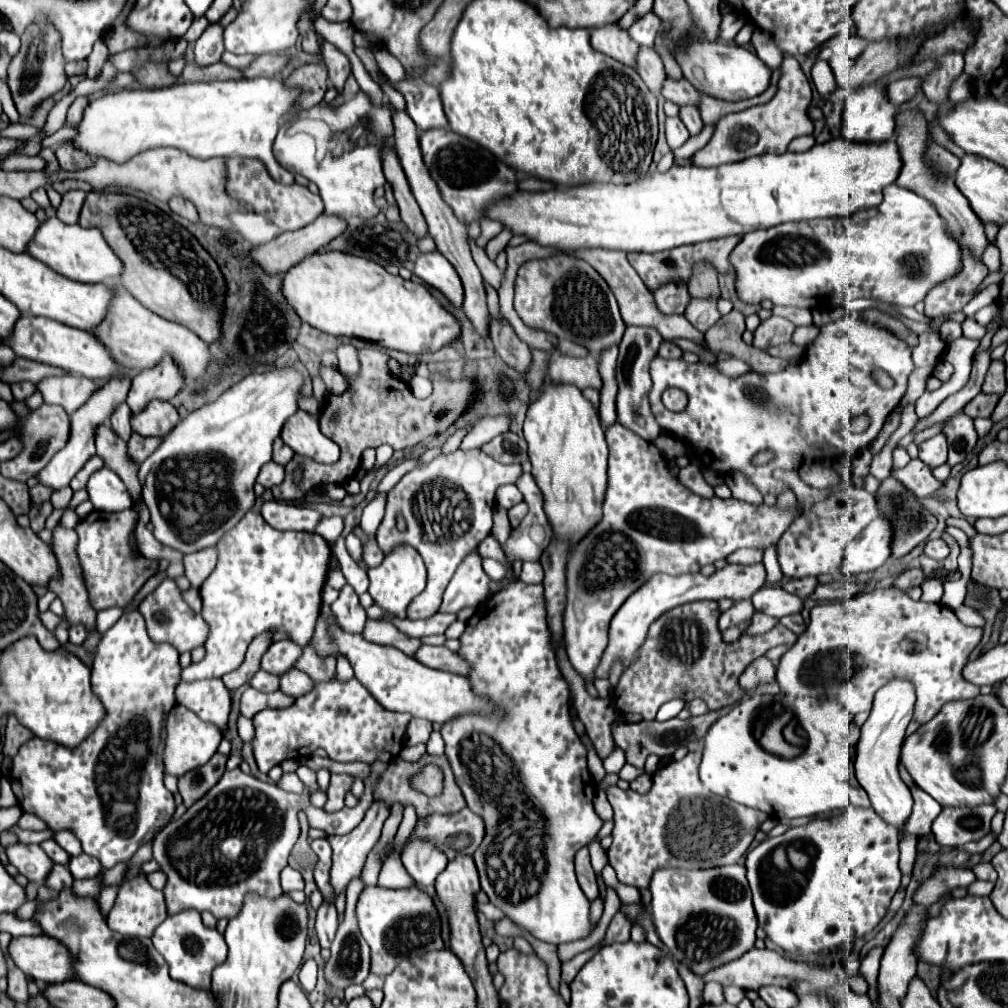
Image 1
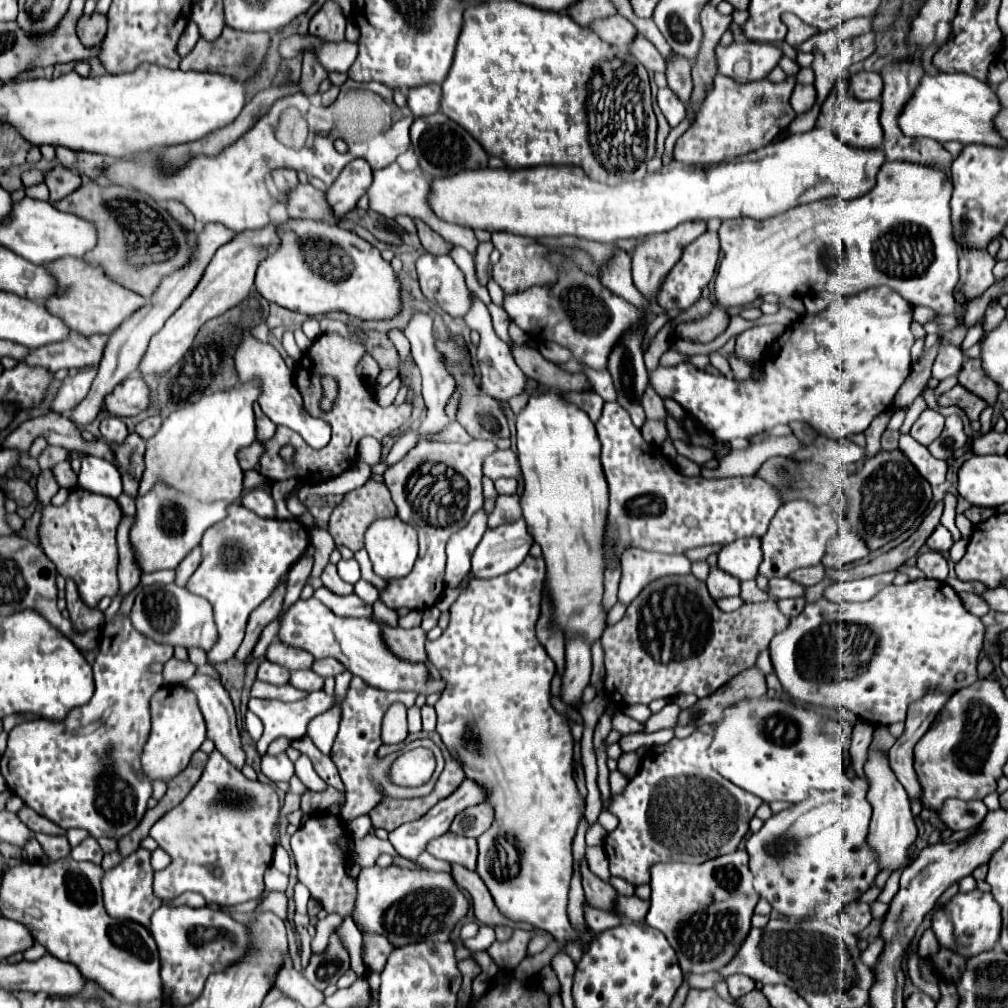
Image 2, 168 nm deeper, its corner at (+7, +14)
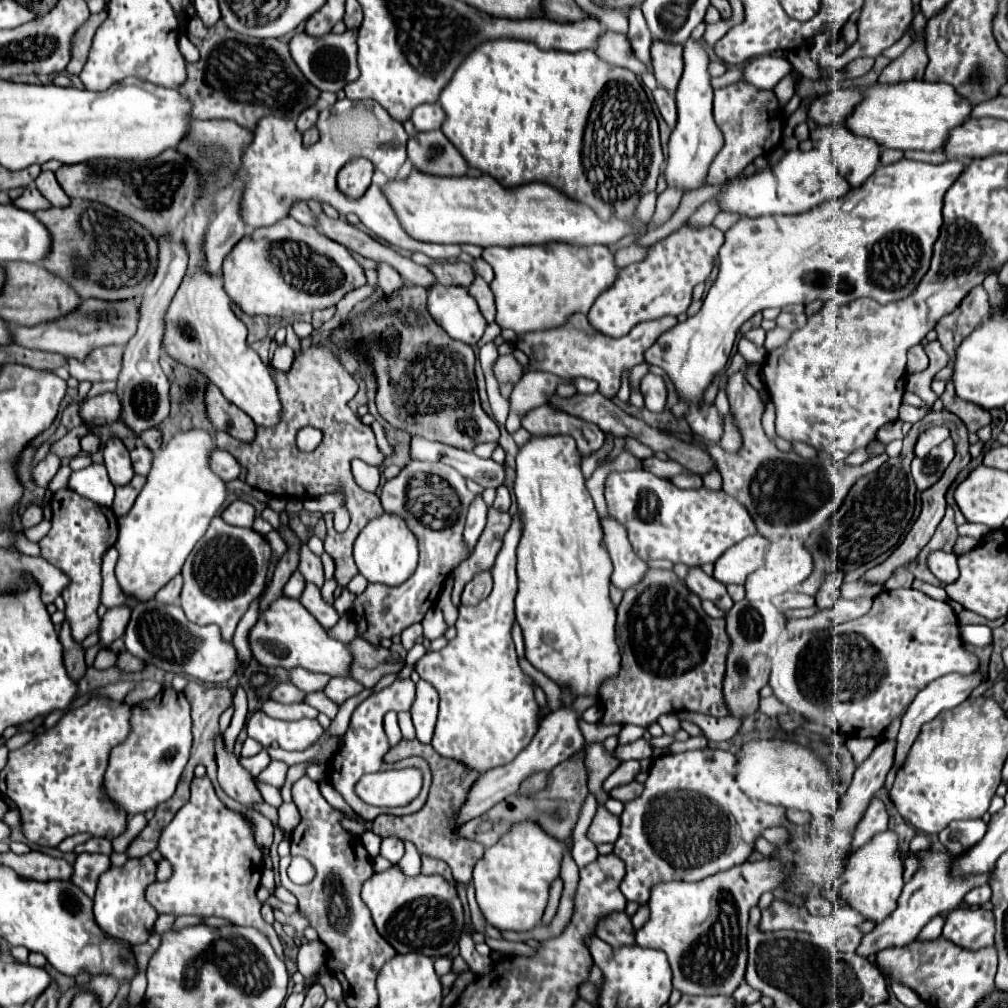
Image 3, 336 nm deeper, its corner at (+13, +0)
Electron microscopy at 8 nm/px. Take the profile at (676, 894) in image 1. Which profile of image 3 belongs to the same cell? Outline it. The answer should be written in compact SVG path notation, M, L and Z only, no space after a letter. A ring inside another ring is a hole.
M755 861L731 867L717 875L705 877L697 883L685 881L667 881L657 883L651 889L649 919L635 933L637 943L641 947L661 949L667 953L673 971L673 987L685 995L731 995L735 987L743 981L743 971L747 965L747 919L751 907L757 905L759 897L765 891L775 891L779 887L779 879L775 879L775 871L771 871L771 863Z

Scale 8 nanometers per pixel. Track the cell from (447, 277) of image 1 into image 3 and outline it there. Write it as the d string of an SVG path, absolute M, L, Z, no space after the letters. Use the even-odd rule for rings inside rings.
M433 283L427 289L427 311L453 339L459 339L471 347L475 347L487 327L475 299L465 287L445 287L441 283Z

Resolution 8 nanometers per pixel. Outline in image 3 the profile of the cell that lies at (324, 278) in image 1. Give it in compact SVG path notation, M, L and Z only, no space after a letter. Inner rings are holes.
M291 217L243 237L223 261L223 281L227 295L247 315L283 319L303 317L311 315L315 309L333 307L343 295L367 283L363 267L343 245Z

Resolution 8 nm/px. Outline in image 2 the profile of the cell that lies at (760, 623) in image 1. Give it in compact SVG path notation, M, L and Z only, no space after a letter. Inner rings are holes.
M753 579L741 583L741 595L739 595L739 597L741 597L745 603L757 603L757 601L767 601L767 599L769 599L767 593L763 593L763 591L755 585Z

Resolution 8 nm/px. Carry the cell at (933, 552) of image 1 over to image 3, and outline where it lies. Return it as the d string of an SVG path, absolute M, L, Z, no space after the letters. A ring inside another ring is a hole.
M931 551L927 557L927 565L929 571L943 583L949 585L959 577L959 569L957 569L957 557L953 553L945 553L945 551Z

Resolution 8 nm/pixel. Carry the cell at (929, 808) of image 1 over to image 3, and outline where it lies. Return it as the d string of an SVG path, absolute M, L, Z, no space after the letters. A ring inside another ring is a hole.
M975 671L975 675L967 675L967 679L963 679L963 675L945 675L943 679L935 679L935 683L929 683L917 697L915 701L911 703L911 707L907 709L907 713L903 715L901 719L901 731L899 731L899 737L897 737L897 749L895 749L895 763L893 767L895 769L901 769L905 765L905 759L907 759L907 753L911 749L911 745L915 743L923 723L929 723L933 721L939 713L947 711L947 709L955 709L959 703L963 703L971 691L981 683L981 675Z

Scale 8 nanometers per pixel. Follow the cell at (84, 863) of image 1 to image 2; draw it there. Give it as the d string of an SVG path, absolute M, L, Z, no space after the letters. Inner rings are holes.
M87 837L85 841L81 841L75 849L71 849L71 857L75 861L89 861L89 863L95 863L95 865L101 865L101 859L103 859L103 851L97 843L97 839L93 837Z

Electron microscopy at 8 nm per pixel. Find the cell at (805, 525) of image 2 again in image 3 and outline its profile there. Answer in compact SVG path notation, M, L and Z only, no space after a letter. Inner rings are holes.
M785 537L781 541L773 541L767 547L763 565L755 573L751 573L747 577L747 583L745 583L747 599L751 599L751 601L755 601L755 599L771 599L771 597L775 597L779 593L793 591L811 573L813 573L813 555L807 551L803 541L799 541L795 537Z

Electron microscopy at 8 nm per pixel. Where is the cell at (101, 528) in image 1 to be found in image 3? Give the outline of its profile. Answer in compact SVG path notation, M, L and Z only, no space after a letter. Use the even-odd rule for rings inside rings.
M71 489L57 491L51 499L51 509L51 531L39 541L39 549L45 561L61 569L71 579L61 597L67 605L65 617L71 625L73 639L81 643L99 627L97 607L101 605L101 557L117 541L117 517L111 509L95 505Z

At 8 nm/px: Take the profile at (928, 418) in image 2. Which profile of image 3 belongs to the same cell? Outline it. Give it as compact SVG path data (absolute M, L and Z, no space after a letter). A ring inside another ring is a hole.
M929 427L929 429L925 429L917 439L915 455L917 457L925 457L933 447L943 443L947 437L949 437L949 429L947 427Z

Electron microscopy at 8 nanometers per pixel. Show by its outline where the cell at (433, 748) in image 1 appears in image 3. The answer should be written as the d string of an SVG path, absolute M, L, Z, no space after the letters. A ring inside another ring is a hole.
M421 679L417 683L415 707L411 709L413 725L417 729L417 739L421 743L431 743L435 721L437 721L437 701L439 701L437 691L427 681Z

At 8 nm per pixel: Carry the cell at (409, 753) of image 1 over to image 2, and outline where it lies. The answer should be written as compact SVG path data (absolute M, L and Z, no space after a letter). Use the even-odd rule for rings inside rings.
M413 705L413 707L408 709L407 722L409 733L419 733L421 731L421 713L417 705Z

